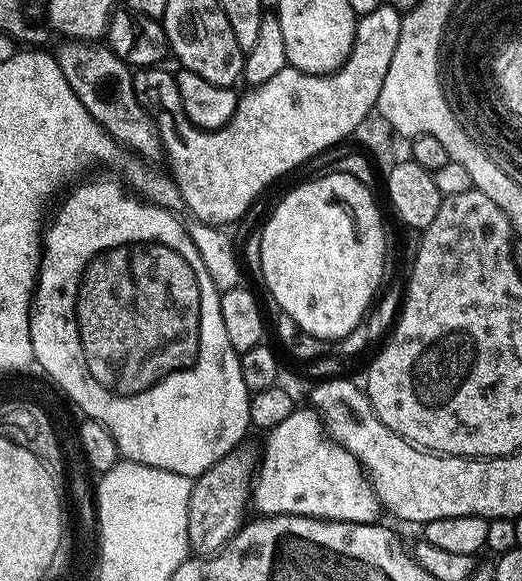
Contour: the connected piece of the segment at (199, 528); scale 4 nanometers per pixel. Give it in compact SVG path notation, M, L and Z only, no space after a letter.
M230 453L221 458L220 461L217 462L214 467L211 469L207 469L205 472L203 472L201 475L196 476L194 485L193 485L193 493L191 495L191 501L189 502L189 520L187 521L187 533L189 534L189 549L190 552L194 556L197 557L208 557L211 555L217 554L218 551L221 550L222 547L225 546L226 543L229 542L230 539L233 538L234 535L237 534L238 531L241 530L243 526L243 518L241 517L245 513L245 503L247 507L247 502L250 500L251 497L251 467L249 471L249 467L247 464L245 464L245 459L241 455L237 455L238 453Z

